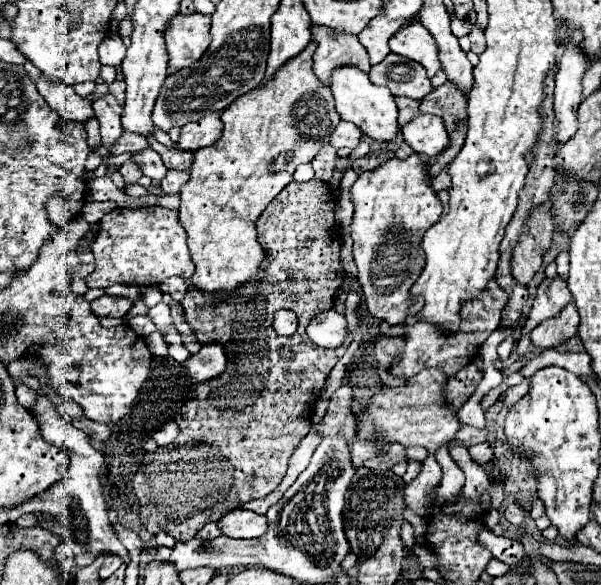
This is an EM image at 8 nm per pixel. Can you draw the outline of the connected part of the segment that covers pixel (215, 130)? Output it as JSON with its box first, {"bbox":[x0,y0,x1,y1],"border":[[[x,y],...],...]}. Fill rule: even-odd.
{"bbox":[177,110,223,150],"border":[[[215,110],[215,112],[207,112],[203,118],[199,118],[197,122],[185,124],[181,128],[181,140],[177,142],[177,148],[181,150],[199,150],[205,146],[215,144],[221,138],[223,132],[223,122],[221,122],[221,112],[223,110]]]}

